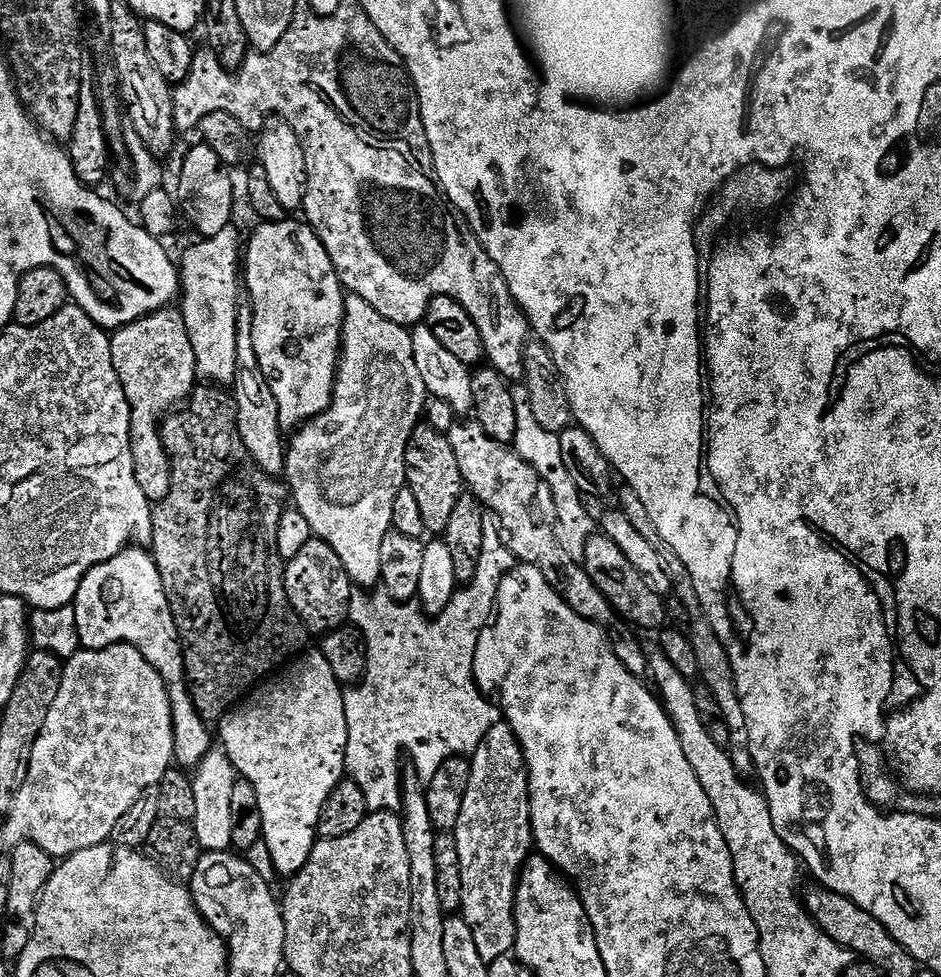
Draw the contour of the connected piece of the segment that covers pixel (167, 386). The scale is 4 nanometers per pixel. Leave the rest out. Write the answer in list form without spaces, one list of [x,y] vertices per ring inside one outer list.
[[[179,307],[159,308],[141,320],[115,329],[110,336],[110,354],[114,370],[124,387],[132,411],[132,453],[134,474],[142,494],[158,502],[170,494],[172,463],[160,437],[160,425],[165,416],[177,406],[183,405],[197,387],[194,346],[190,346],[190,334],[186,330],[184,313]]]

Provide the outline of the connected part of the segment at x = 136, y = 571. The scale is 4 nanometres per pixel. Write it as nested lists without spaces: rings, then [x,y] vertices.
[[[143,547],[125,548],[84,575],[74,607],[81,649],[95,650],[113,648],[115,644],[128,644],[131,648],[137,648],[146,662],[154,666],[168,687],[175,763],[184,770],[195,769],[213,747],[214,736],[208,733],[209,725],[198,714],[188,689],[188,680],[184,677],[184,645],[180,643],[180,631],[176,628],[156,561]]]

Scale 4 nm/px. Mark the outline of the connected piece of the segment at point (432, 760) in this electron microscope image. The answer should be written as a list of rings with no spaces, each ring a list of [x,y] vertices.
[[[488,518],[484,522],[484,537],[482,538],[482,554],[478,558],[478,568],[474,574],[474,578],[467,581],[456,593],[454,598],[442,610],[442,614],[434,617],[427,617],[423,611],[415,603],[398,604],[395,600],[389,600],[387,595],[372,597],[373,593],[368,590],[356,590],[352,593],[352,601],[348,607],[348,614],[351,623],[359,628],[364,635],[364,642],[368,645],[368,669],[364,675],[364,679],[359,684],[349,687],[344,693],[344,705],[346,706],[346,726],[348,727],[348,741],[346,742],[346,754],[344,755],[344,767],[347,775],[362,790],[362,794],[366,794],[366,802],[372,812],[396,812],[402,804],[402,767],[400,768],[400,755],[403,752],[409,752],[412,755],[411,767],[421,780],[427,782],[434,778],[434,774],[438,774],[438,766],[442,766],[442,762],[446,762],[455,756],[467,757],[476,751],[476,747],[480,745],[480,739],[490,731],[495,725],[501,723],[502,712],[495,703],[492,704],[487,695],[481,692],[476,684],[476,679],[472,673],[472,663],[474,662],[474,654],[478,646],[478,638],[483,629],[489,627],[490,621],[494,616],[496,606],[496,591],[502,582],[504,575],[514,566],[514,557],[512,551],[506,547],[505,541],[502,539],[502,529],[495,519]]]

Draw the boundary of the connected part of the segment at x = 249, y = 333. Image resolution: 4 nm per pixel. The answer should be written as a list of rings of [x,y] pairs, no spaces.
[[[248,302],[241,303],[238,314],[238,358],[234,399],[238,414],[238,434],[242,434],[242,442],[246,442],[246,450],[250,450],[250,458],[254,458],[254,462],[258,462],[258,466],[268,476],[283,477],[286,432],[280,426],[278,402],[274,402],[274,393],[262,374],[262,366],[258,366],[258,354],[254,352],[254,314],[252,305]]]

